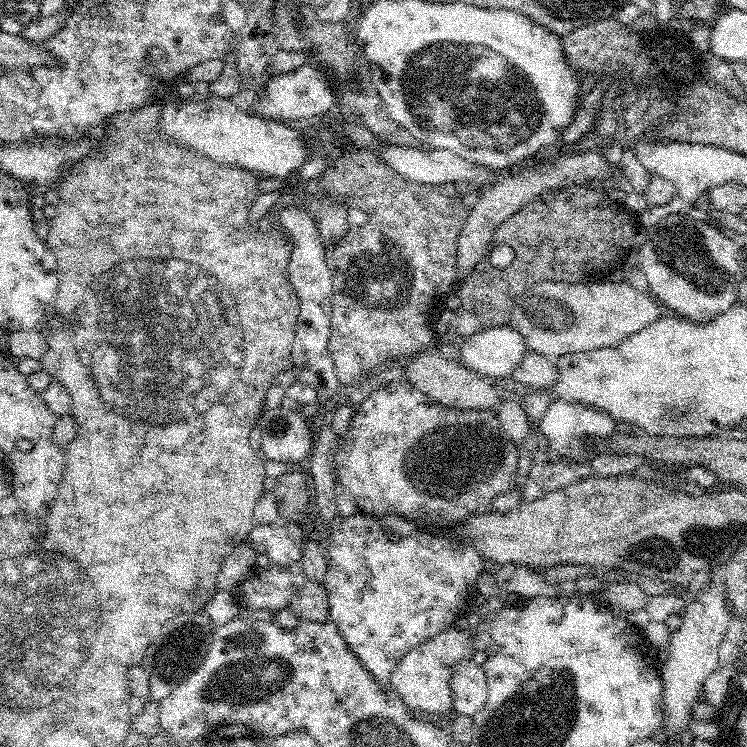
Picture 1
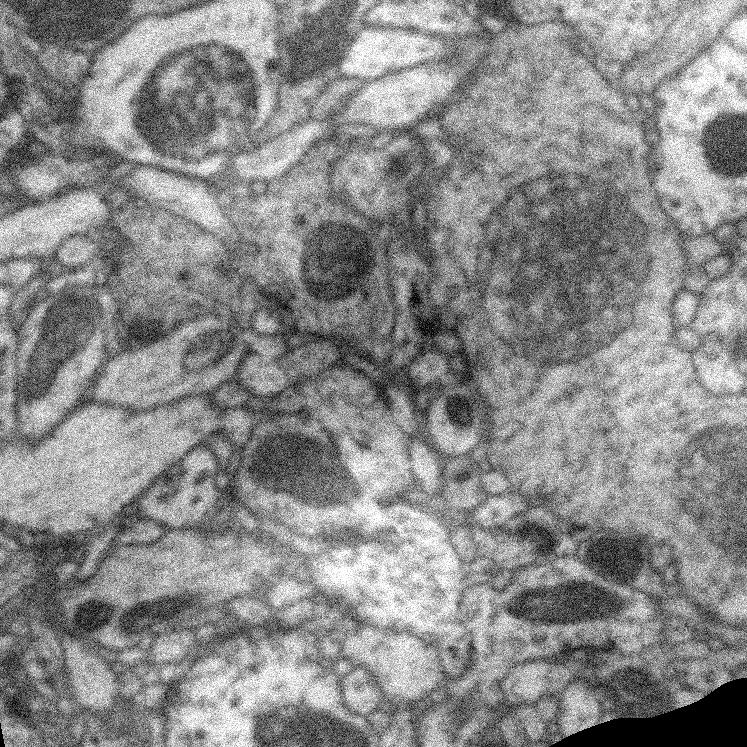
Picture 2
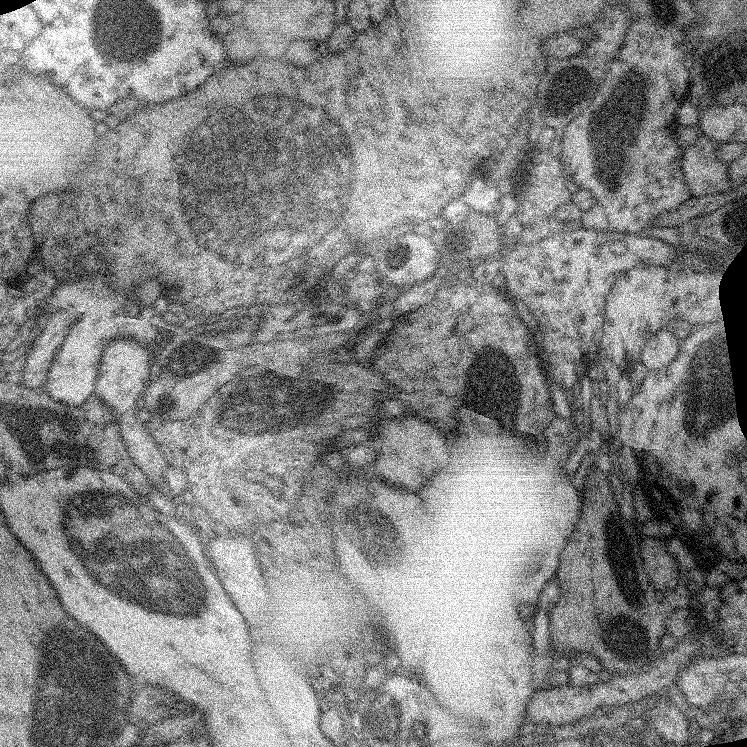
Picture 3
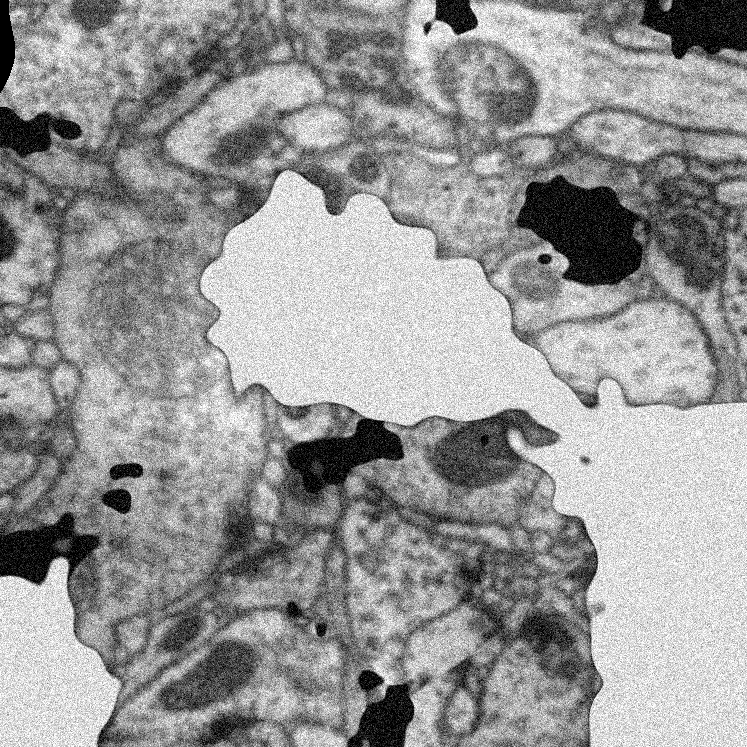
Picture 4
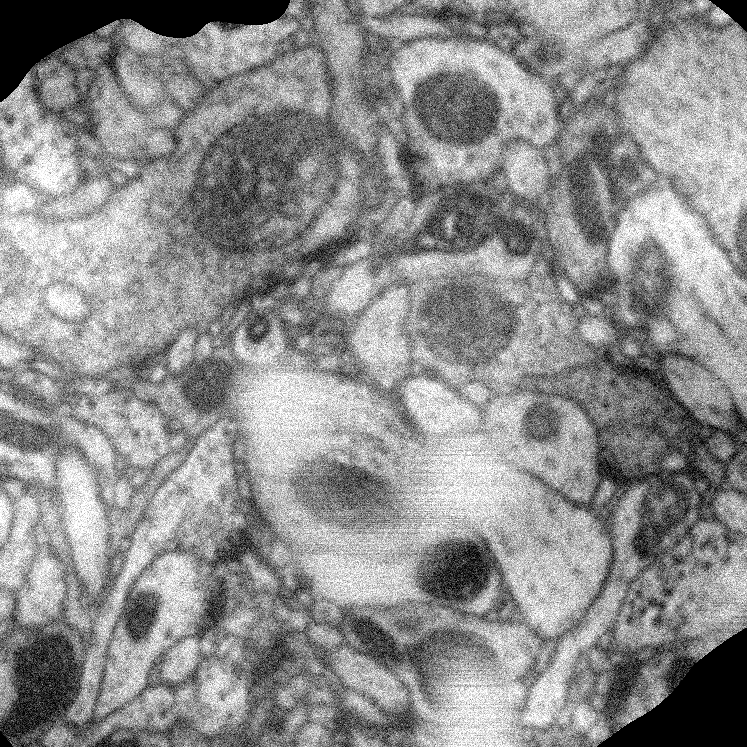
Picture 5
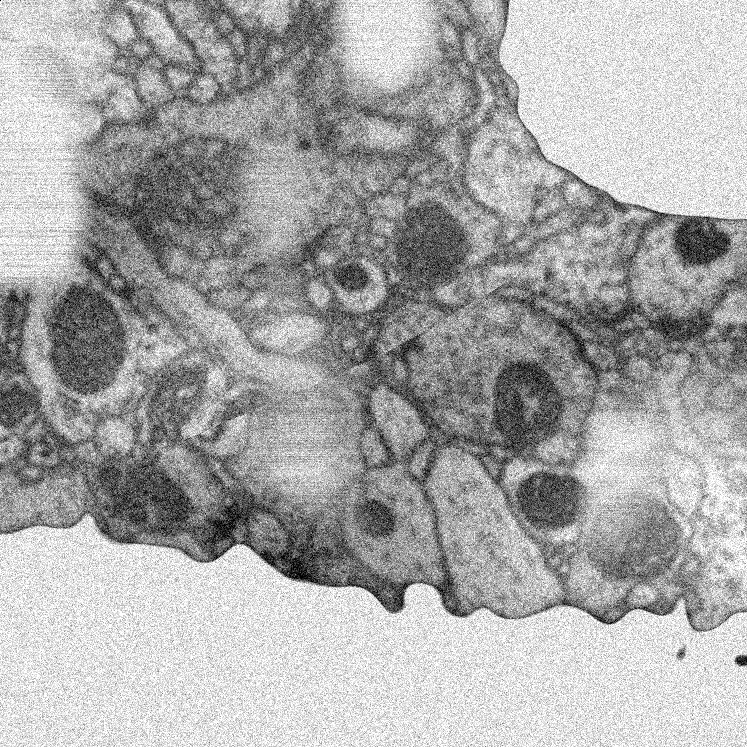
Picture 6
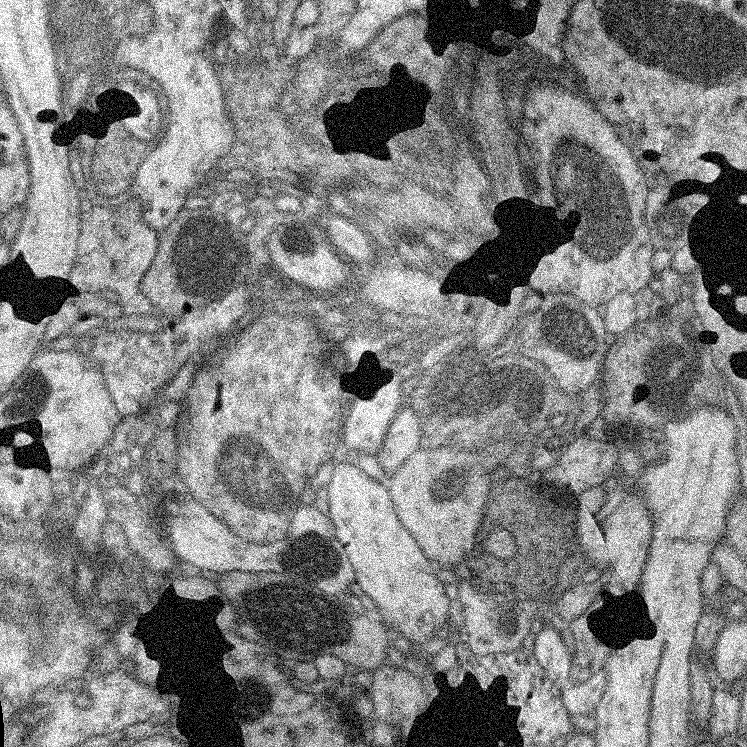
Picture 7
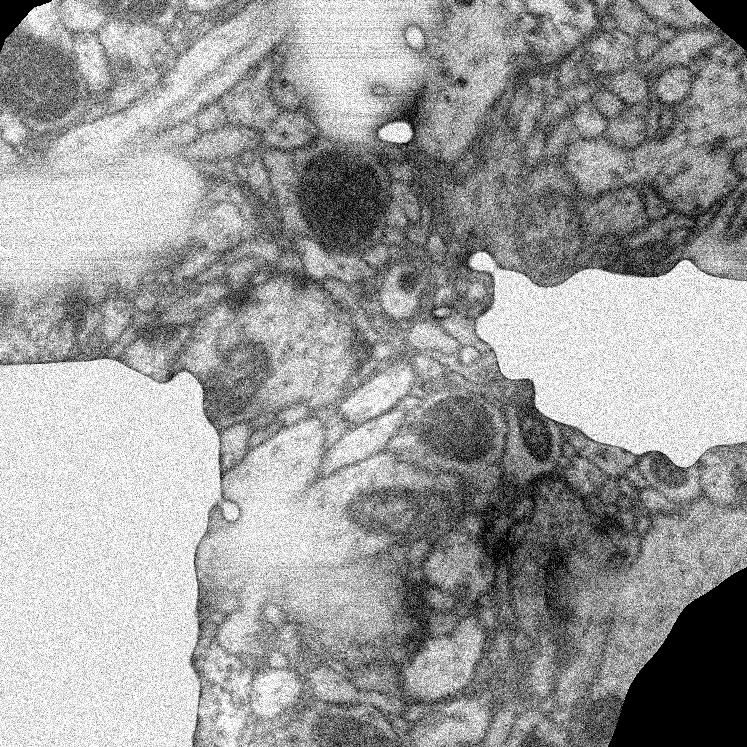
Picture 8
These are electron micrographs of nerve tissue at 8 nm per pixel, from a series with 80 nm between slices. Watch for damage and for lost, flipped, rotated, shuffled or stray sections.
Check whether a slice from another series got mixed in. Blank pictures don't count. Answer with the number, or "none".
none

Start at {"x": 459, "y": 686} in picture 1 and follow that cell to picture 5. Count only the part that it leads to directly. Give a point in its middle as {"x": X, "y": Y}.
{"x": 179, "y": 664}

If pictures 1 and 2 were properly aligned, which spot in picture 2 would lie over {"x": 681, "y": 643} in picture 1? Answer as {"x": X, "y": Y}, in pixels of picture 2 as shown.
{"x": 127, "y": 708}

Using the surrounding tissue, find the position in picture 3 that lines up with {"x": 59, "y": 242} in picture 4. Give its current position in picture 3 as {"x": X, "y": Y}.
{"x": 154, "y": 101}

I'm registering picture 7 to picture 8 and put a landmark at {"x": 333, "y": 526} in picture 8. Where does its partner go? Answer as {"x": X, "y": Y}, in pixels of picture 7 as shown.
{"x": 443, "y": 504}

